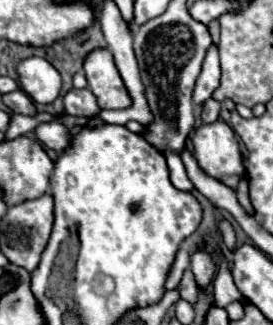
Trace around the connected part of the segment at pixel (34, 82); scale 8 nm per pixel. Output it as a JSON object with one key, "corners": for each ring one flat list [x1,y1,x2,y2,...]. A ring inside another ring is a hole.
{"corners":[[27,57,17,67,21,89,35,103,53,103,61,89,61,75,43,57]]}

